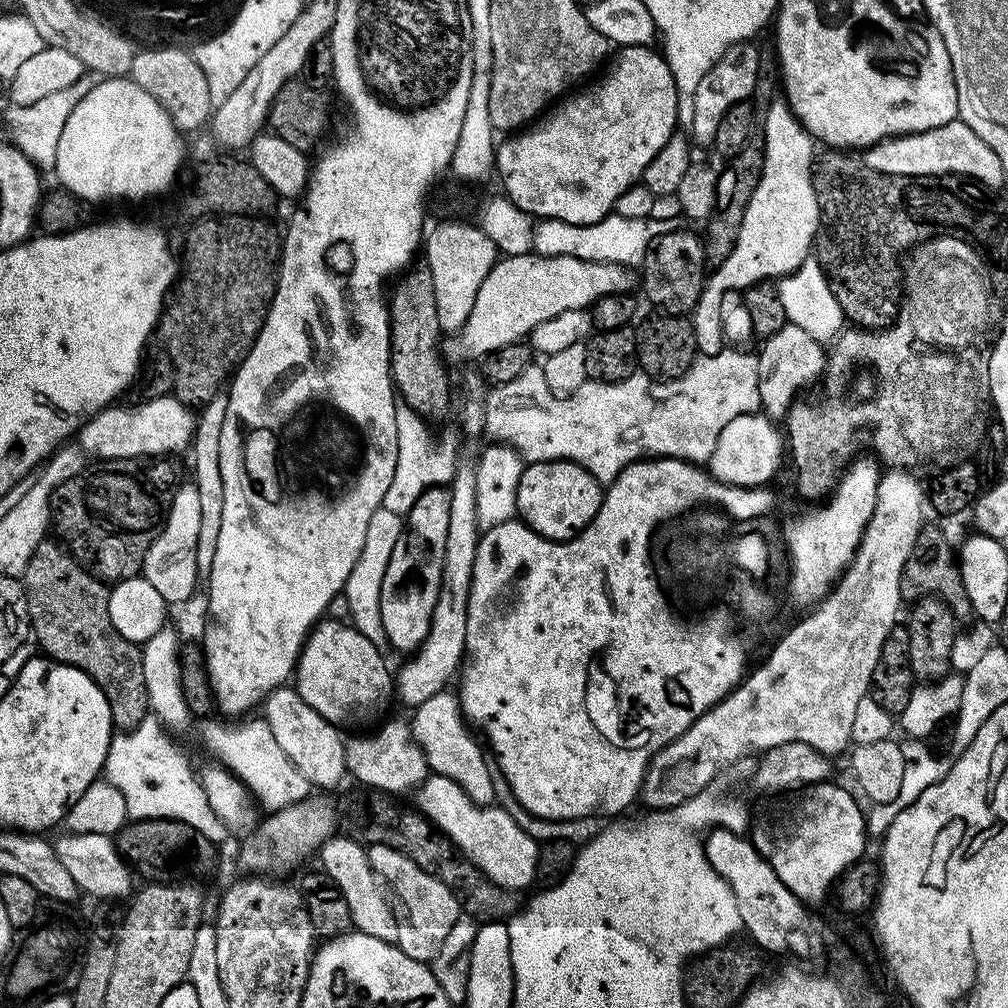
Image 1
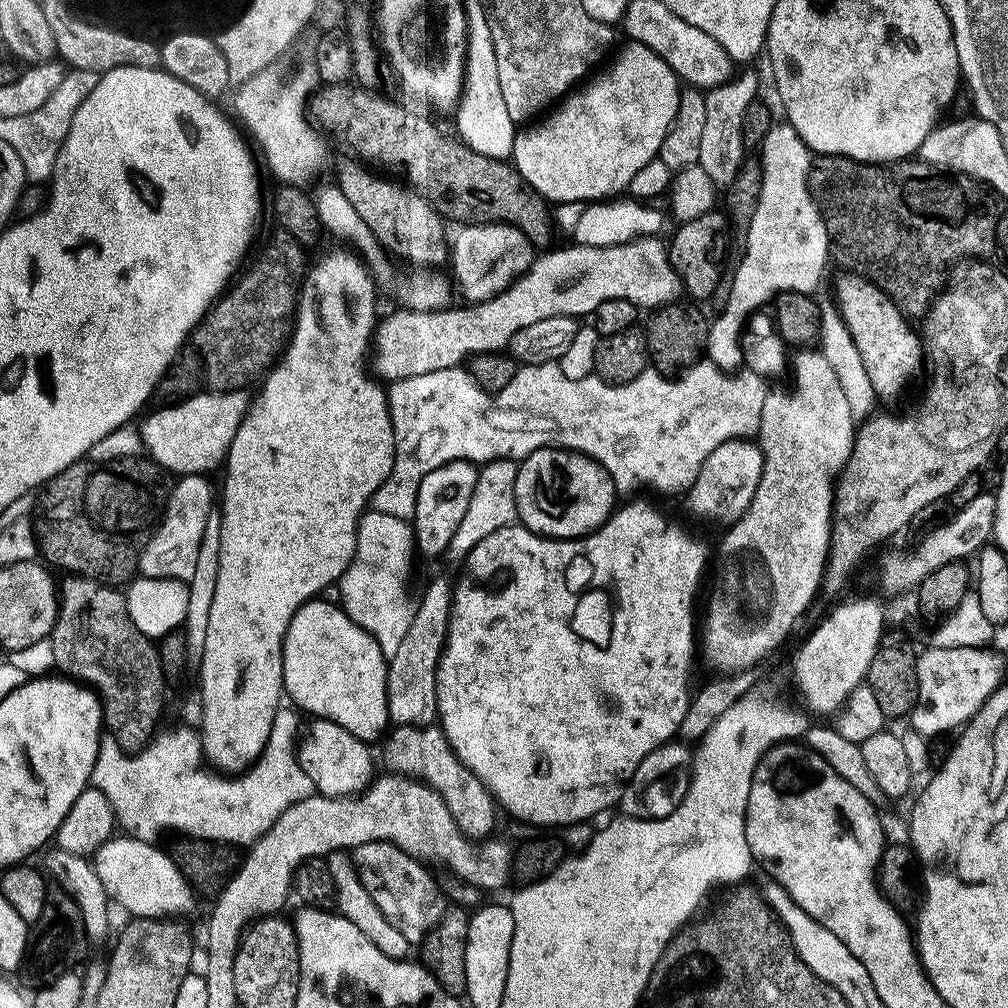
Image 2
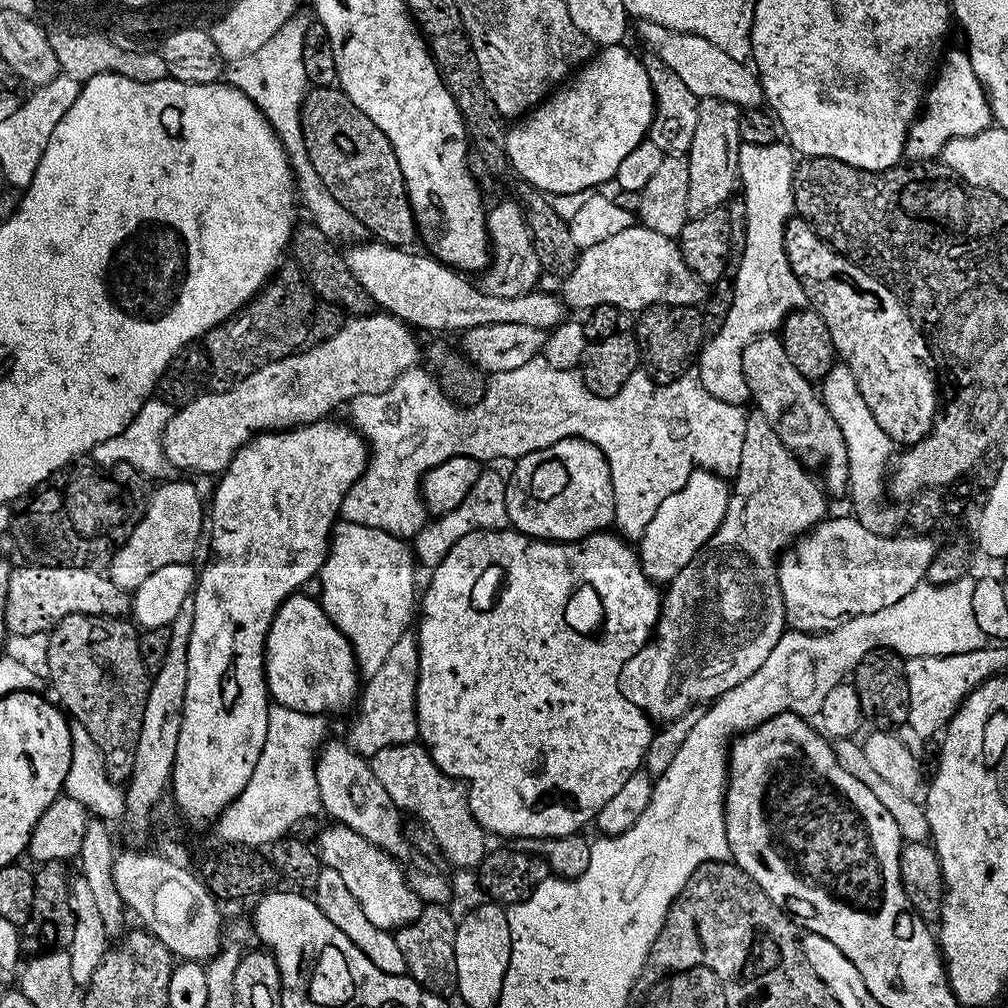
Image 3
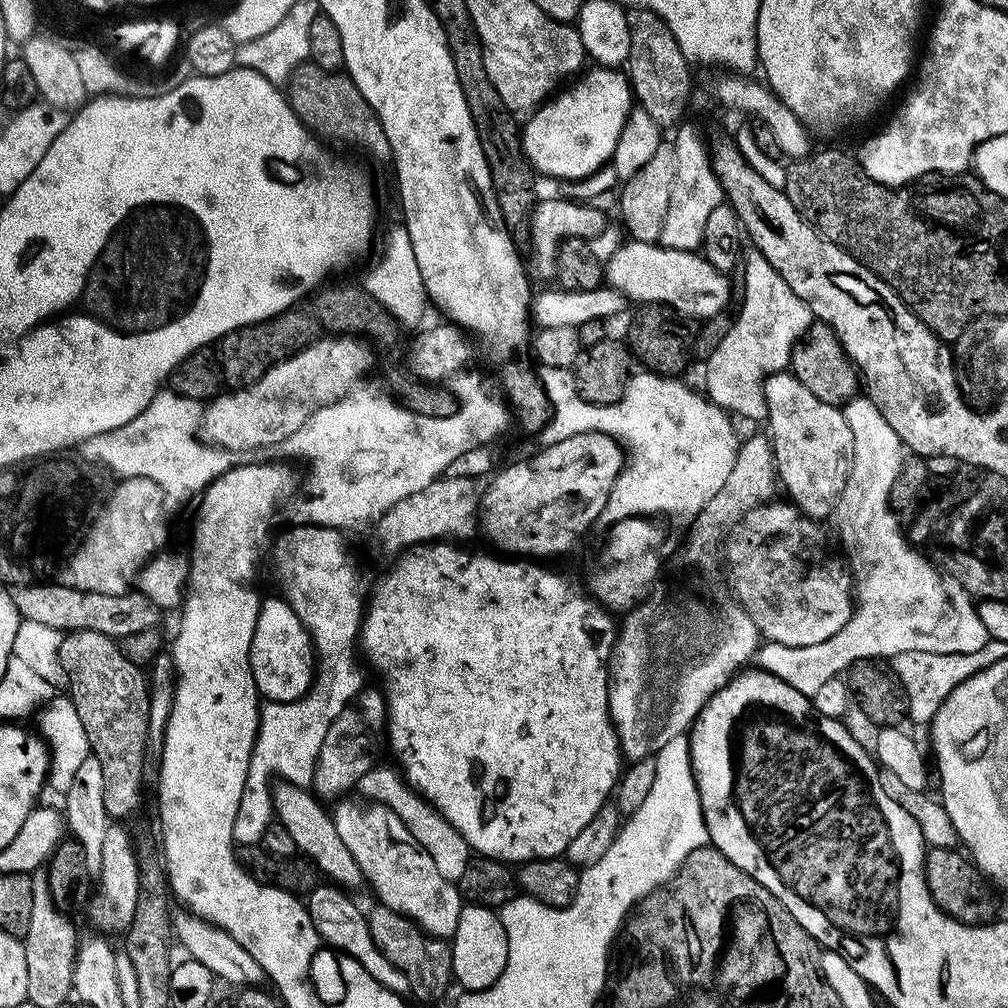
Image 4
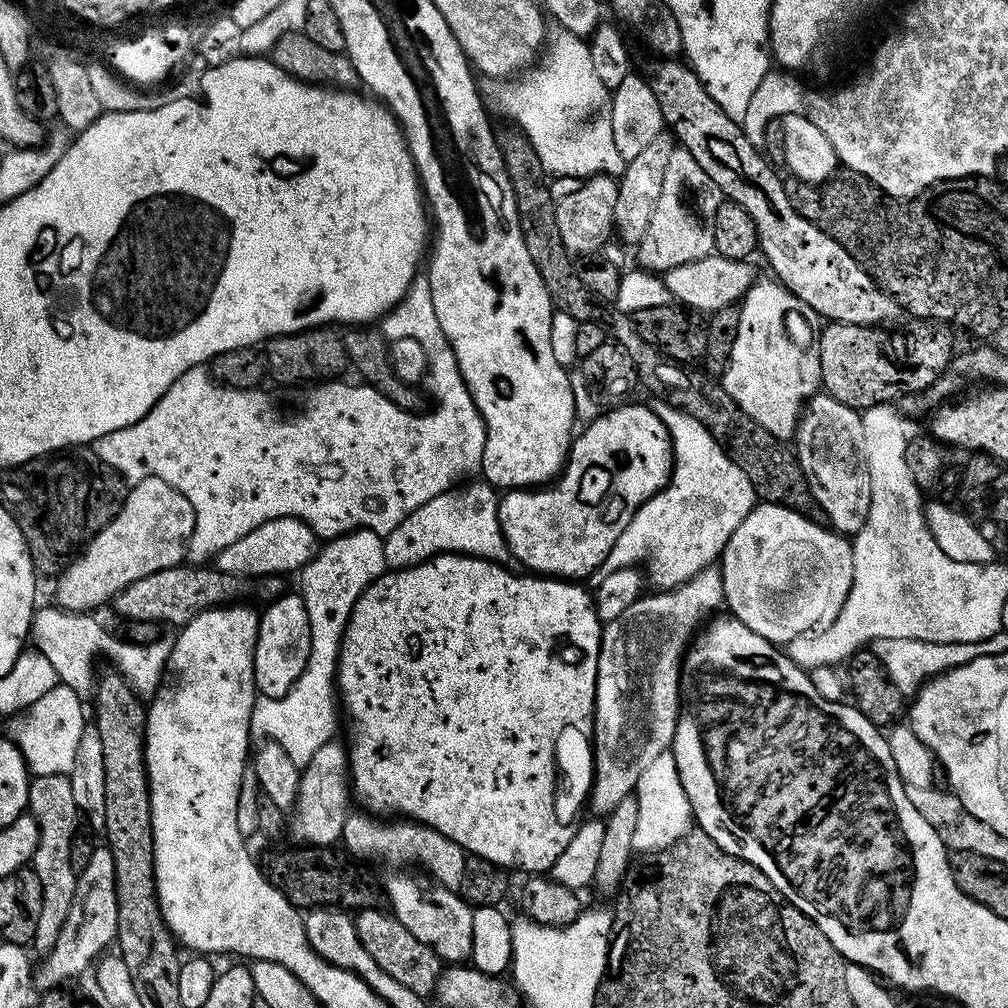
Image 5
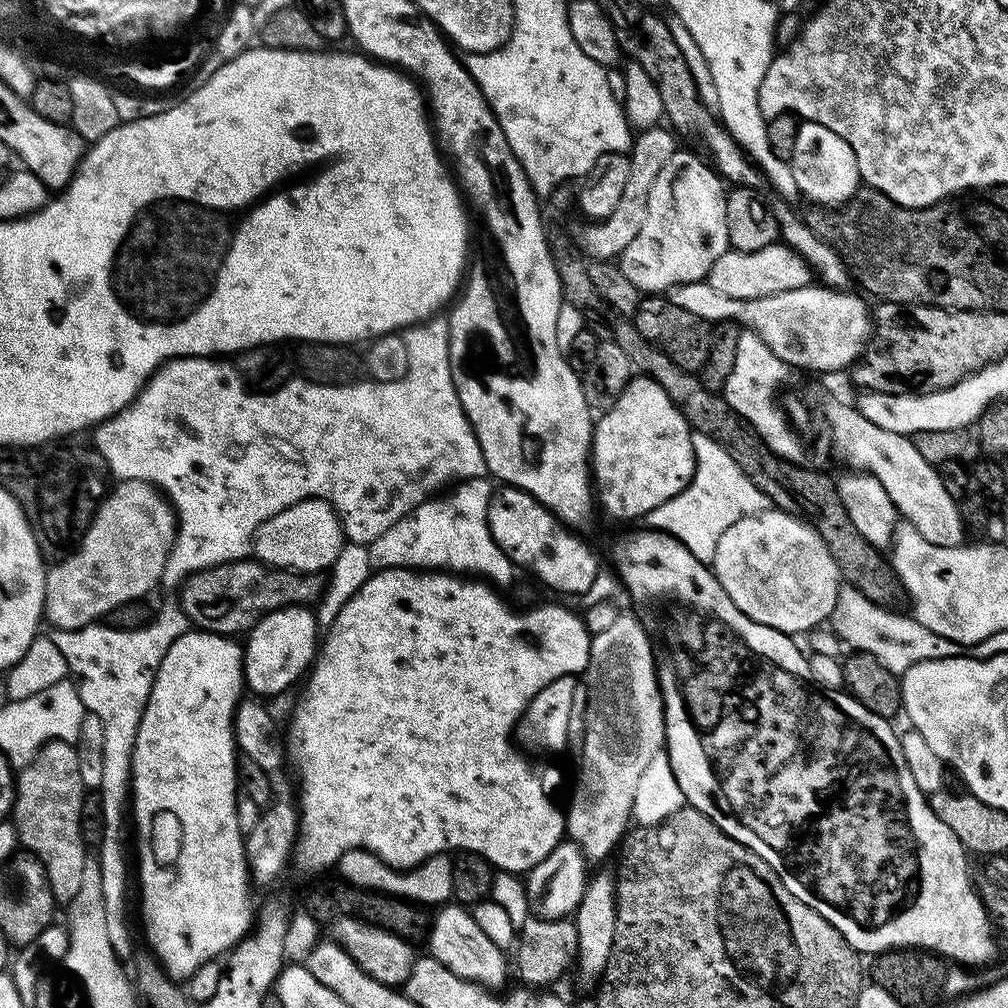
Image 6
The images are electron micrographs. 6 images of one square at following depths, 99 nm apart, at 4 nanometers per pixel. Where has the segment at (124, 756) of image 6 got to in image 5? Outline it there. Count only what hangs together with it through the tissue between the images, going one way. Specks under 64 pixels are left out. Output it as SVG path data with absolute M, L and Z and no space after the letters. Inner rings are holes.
M59 606L35 609L32 618L31 643L36 651L46 656L47 661L57 671L59 683L70 686L81 698L88 698L94 692L92 667L96 656L105 656L111 667L123 676L124 681L132 685L133 692L141 698L151 698L162 687L162 677L166 672L168 656L172 652L172 640L152 640L149 644L127 644L124 640L115 640L92 614L65 612Z

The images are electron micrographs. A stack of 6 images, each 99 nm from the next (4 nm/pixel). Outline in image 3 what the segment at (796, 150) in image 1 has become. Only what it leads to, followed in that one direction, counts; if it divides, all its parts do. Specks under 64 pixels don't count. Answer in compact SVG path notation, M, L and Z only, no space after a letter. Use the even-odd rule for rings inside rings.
M741 143L740 146L740 163L738 165L738 184L742 189L744 188L744 193L742 193L742 199L744 205L746 206L746 214L744 215L744 243L742 245L742 251L744 253L740 256L740 265L736 268L736 289L732 292L732 305L727 305L724 319L722 323L715 329L716 337L713 338L712 341L709 342L708 345L703 345L702 351L698 356L698 364L700 360L700 376L699 379L702 381L704 388L707 392L712 392L715 396L718 397L719 400L725 400L726 402L730 402L731 404L739 404L743 405L745 403L744 399L749 399L750 393L747 388L746 378L743 374L743 350L745 346L751 342L753 339L759 336L766 336L772 333L775 333L777 329L779 329L783 322L787 321L788 314L794 308L794 303L792 303L792 292L799 293L801 291L800 279L794 275L792 272L792 267L790 266L790 262L788 261L788 256L784 253L784 229L788 227L790 221L794 216L794 208L789 201L792 200L792 173L794 171L793 165L790 163L788 165L788 152L789 149L787 147L780 148L781 145L779 143L775 144L767 144L766 146L754 146L753 144Z

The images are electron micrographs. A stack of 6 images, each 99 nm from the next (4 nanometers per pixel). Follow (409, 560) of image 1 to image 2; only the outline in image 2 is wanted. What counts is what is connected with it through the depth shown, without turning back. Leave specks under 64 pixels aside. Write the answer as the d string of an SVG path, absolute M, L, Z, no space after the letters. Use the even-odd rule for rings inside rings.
M451 460L422 478L416 495L416 514L414 517L414 548L424 556L440 556L448 552L452 535L458 530L466 510L470 510L470 498L478 486L480 468L470 460Z

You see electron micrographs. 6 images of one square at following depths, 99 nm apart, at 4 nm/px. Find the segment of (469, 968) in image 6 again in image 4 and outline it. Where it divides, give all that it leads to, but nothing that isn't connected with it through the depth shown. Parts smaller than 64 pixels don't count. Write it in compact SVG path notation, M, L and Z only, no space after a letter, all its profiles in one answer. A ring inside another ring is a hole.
M352 798L341 799L335 805L337 808L333 809L332 821L338 830L338 838L342 838L346 850L350 850L350 854L358 862L363 879L367 883L369 880L376 890L375 899L385 904L387 908L394 909L395 912L403 912L429 936L452 937L458 926L458 914L462 907L459 887L453 881L442 878L442 870L438 870L434 858L430 858L427 850L413 839L412 832L408 829L405 817L401 813L394 811L386 804L368 802L368 805L364 805L360 800L348 799Z

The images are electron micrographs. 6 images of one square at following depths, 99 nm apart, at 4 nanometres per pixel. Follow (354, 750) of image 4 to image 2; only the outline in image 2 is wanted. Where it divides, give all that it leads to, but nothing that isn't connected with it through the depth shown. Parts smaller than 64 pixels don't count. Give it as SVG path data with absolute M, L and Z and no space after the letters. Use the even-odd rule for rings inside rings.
M436 580L415 607L412 624L402 638L402 646L391 653L388 665L388 715L396 726L428 726L437 719L436 672L448 639L448 619L452 616L453 581Z

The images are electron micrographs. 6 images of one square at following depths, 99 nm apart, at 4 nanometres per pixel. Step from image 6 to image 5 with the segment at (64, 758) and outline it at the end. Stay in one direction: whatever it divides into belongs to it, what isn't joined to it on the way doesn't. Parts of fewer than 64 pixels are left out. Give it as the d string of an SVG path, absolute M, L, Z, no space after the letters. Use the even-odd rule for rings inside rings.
M37 776L28 786L27 811L36 820L38 826L38 846L34 850L30 867L38 874L42 882L42 914L38 918L38 930L35 947L49 950L54 946L59 931L74 901L77 869L70 862L70 846L81 823L82 814L74 802L74 790L70 790L67 776Z

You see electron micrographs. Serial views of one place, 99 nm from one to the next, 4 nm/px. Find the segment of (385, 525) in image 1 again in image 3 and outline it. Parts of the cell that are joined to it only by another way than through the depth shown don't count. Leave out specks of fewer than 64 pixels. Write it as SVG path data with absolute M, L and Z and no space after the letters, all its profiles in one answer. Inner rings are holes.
M347 522L341 523L335 534L331 537L330 547L327 556L324 557L324 565L321 566L318 573L318 581L320 580L320 593L318 599L321 606L324 607L325 614L336 623L336 628L343 636L345 636L350 643L352 643L352 650L356 653L359 663L362 665L365 673L371 674L378 670L378 666L382 666L382 662L392 653L393 648L401 643L400 640L404 636L404 631L408 628L408 623L412 620L412 611L417 611L418 608L418 588L416 592L416 568L412 565L414 562L414 552L411 547L408 548L401 537L390 534L386 530L378 530L370 526L362 526L361 524L349 524Z

